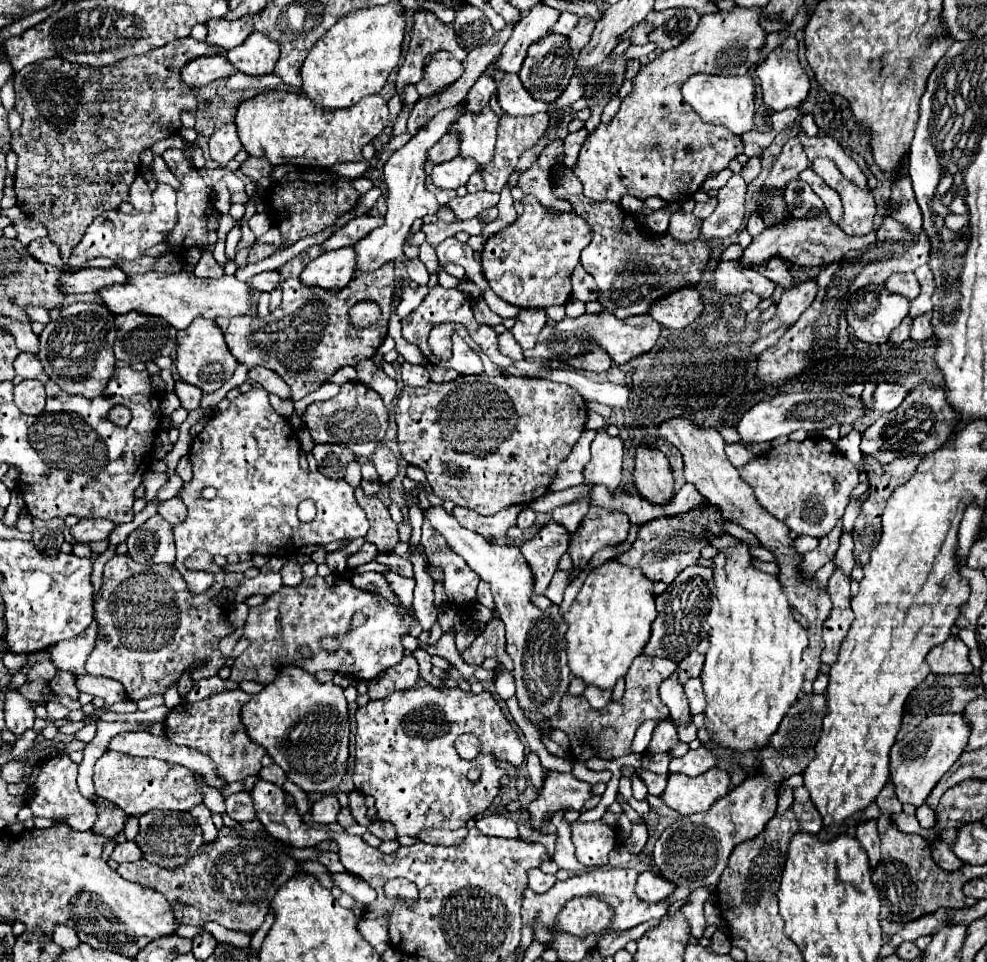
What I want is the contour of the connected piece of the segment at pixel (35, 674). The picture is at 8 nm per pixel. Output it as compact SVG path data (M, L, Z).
M41 661L41 663L33 665L33 667L27 671L27 677L33 677L33 681L35 681L35 679L51 681L51 679L55 677L55 673L57 673L57 669L53 667L51 661Z

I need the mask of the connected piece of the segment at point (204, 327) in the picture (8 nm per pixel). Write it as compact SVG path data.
M195 319L189 329L177 331L177 357L175 367L183 381L199 387L203 393L217 391L235 371L235 357L225 345L221 329L215 325L215 321L199 321Z

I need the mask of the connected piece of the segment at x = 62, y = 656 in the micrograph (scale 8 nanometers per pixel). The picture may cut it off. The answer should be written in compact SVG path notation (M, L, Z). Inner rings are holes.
M93 621L83 633L79 633L79 637L61 641L55 647L51 647L55 667L83 675L85 673L85 661L87 661L91 649L95 647L95 641L97 641L97 625Z

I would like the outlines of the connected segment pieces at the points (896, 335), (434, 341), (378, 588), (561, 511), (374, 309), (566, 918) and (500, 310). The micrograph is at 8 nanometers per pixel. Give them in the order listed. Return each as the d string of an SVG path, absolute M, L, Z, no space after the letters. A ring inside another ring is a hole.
M905 317L903 319L903 323L901 323L901 327L897 329L897 331L893 331L891 333L891 337L889 337L889 345L891 347L897 347L897 345L901 345L905 339L909 339L909 327L911 327L911 317Z
M443 323L443 325L437 325L435 329L431 329L431 333L429 333L429 347L431 347L431 351L433 351L435 357L443 357L443 359L449 359L451 357L451 333L453 331L457 331L479 355L483 355L483 351L471 341L465 325Z
M369 571L369 573L355 573L351 583L359 589L367 589L367 591L375 591L375 593L381 593L387 601L399 605L399 599L395 597L395 593L391 593L391 587L389 583L385 581L385 577L377 571Z
M579 499L575 503L569 503L569 505L561 505L557 509L553 509L553 519L563 525L569 533L575 533L575 529L579 527L579 521L585 517L589 509L589 501L587 499Z
M361 301L355 307L351 307L351 325L363 327L363 325L373 325L371 317L379 317L379 305L375 301ZM367 317L367 323L365 323Z
M577 897L563 907L557 917L557 927L575 937L585 937L601 931L609 921L611 909L605 901L599 901L597 897Z
M487 289L483 297L485 297L489 309L491 309L493 313L501 315L501 317L515 317L515 313L519 313L519 307L507 303L507 301L503 301L503 299L499 299L491 289Z

